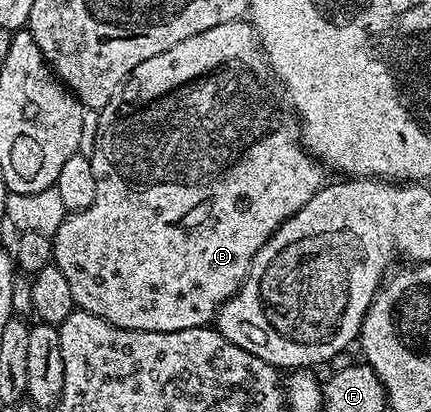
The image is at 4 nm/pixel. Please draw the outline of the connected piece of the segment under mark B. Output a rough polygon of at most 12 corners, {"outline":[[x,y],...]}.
{"outline":[[256,30],[138,63],[76,309],[207,326],[326,181]]}

